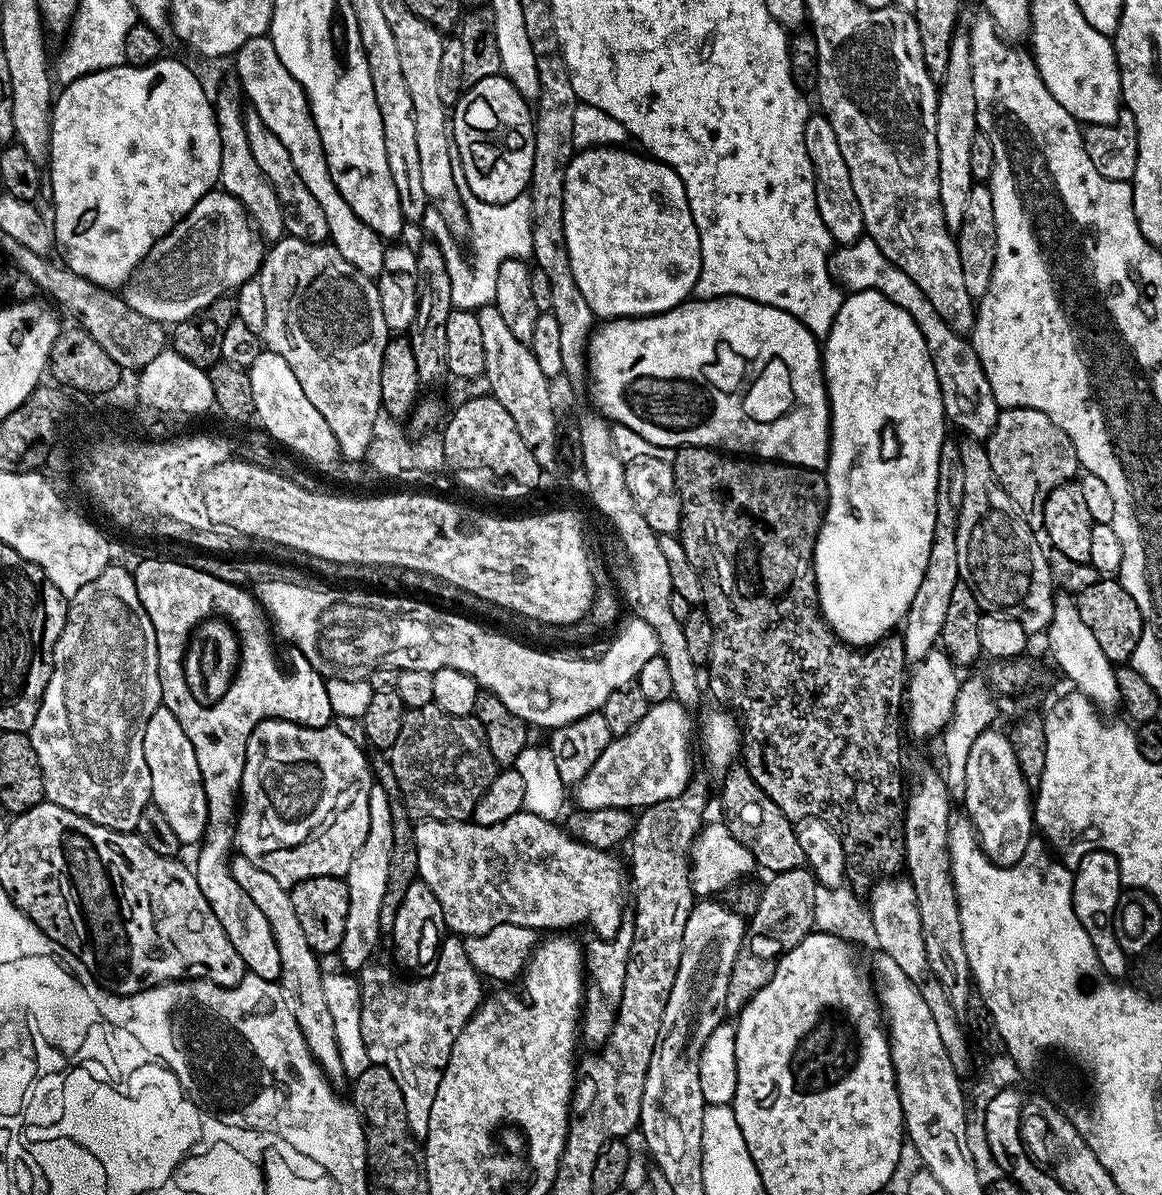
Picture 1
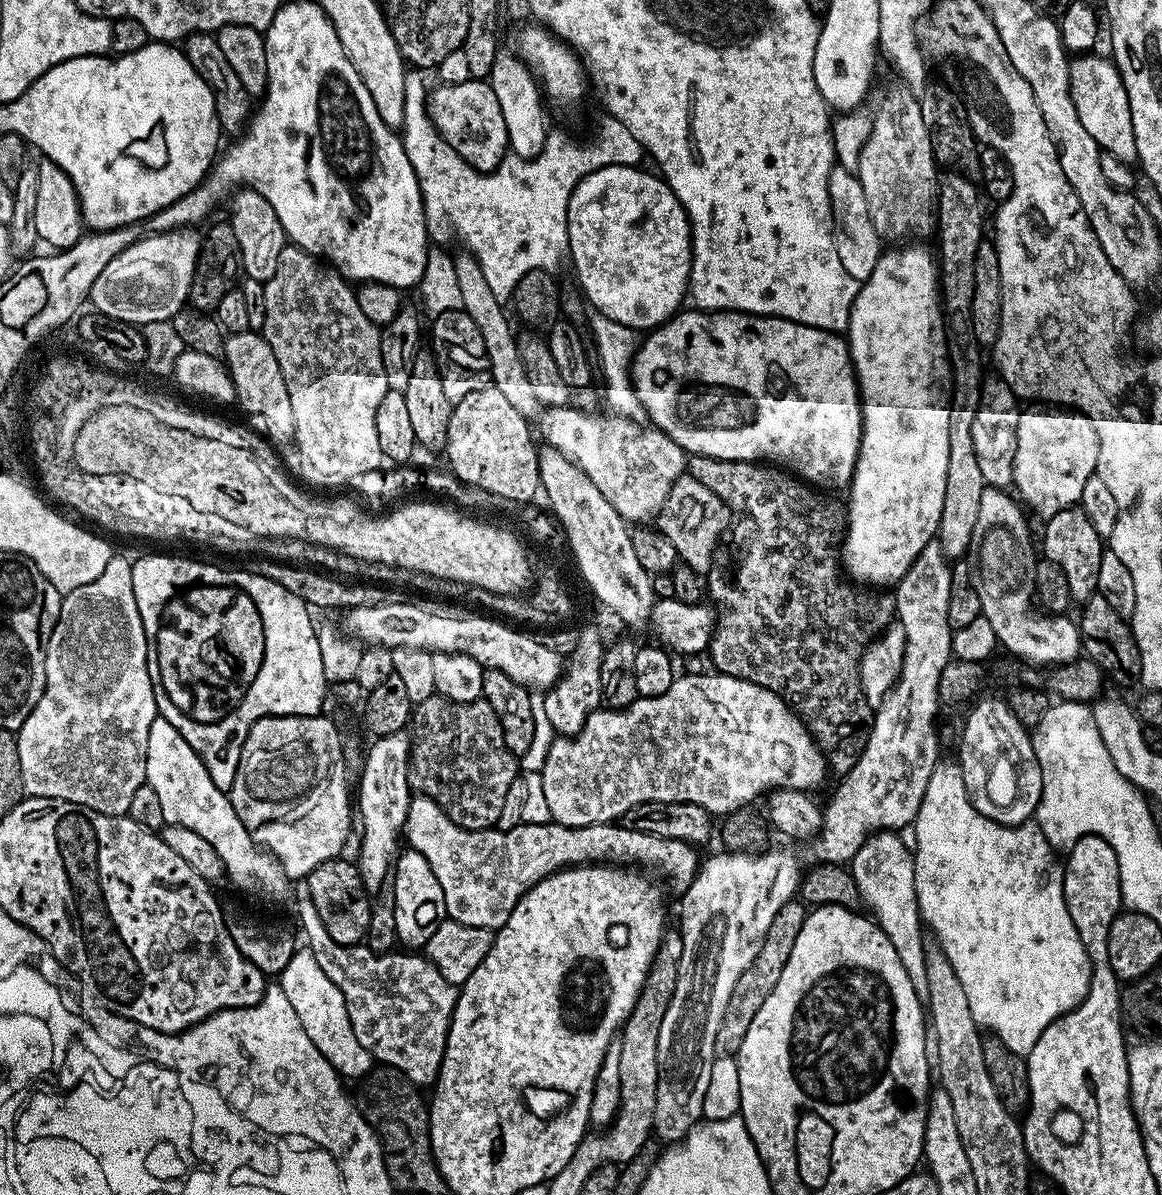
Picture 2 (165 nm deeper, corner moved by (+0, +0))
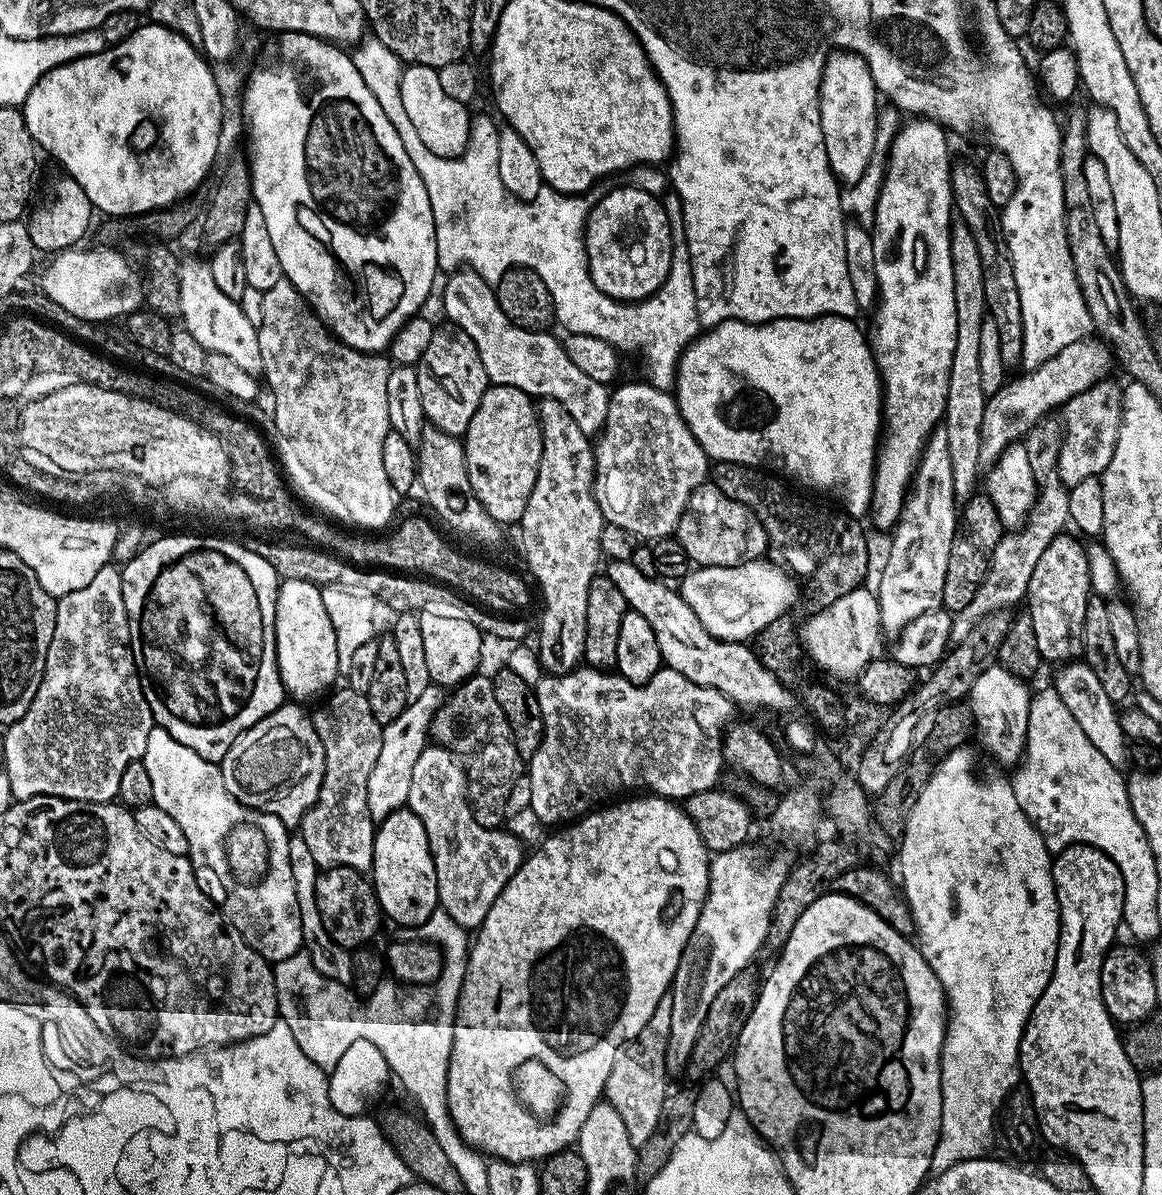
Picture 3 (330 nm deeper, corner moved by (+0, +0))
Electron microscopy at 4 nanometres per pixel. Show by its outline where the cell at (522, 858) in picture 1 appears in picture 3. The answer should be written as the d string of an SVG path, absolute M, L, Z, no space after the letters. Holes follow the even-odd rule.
M429 743L414 762L406 805L426 826L430 854L436 867L439 907L465 930L479 929L490 906L502 894L506 882L524 863L525 845L507 830L488 828L476 821L468 802L466 768L449 748Z

